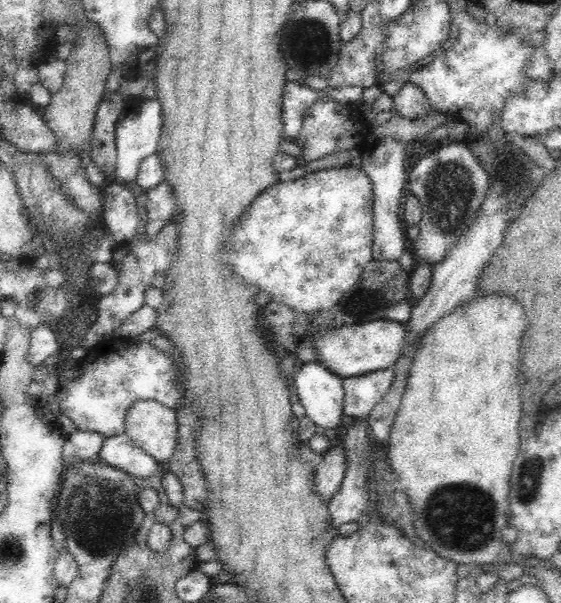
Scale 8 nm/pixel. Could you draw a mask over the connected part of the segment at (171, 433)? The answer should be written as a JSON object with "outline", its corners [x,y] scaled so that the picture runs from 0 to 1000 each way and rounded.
{"outline":[[[244,663],[223,690],[221,718],[280,766],[299,766],[316,740],[314,682],[278,663]]]}

